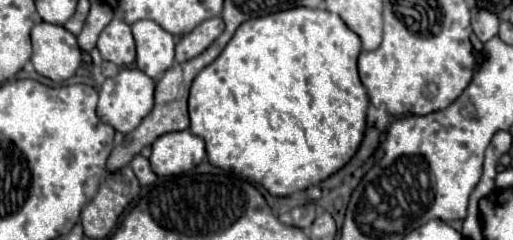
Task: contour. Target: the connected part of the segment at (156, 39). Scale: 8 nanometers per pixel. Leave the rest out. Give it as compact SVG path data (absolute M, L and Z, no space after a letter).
M137 21L131 29L137 45L137 69L157 79L173 65L173 35L161 29L155 21Z

